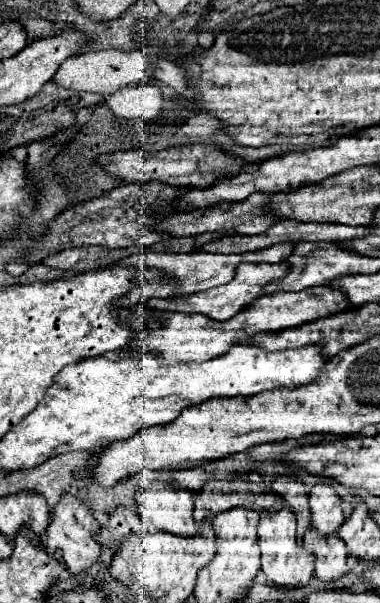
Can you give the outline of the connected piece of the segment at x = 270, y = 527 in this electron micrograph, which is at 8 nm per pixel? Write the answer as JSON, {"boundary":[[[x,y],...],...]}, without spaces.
{"boundary":[[[286,505],[278,513],[262,513],[258,525],[258,545],[262,553],[262,573],[266,577],[266,585],[274,587],[304,587],[314,575],[314,559],[312,555],[298,545],[296,541],[296,517]]]}

